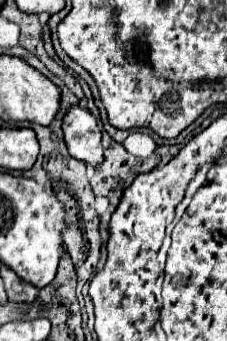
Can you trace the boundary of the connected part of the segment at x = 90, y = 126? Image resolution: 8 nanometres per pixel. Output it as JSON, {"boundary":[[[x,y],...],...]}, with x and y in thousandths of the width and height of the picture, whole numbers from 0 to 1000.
{"boundary":[[[348,305],[313,311],[278,340],[278,393],[322,463],[401,487],[436,487],[454,475],[445,381],[392,323],[357,317]]]}

